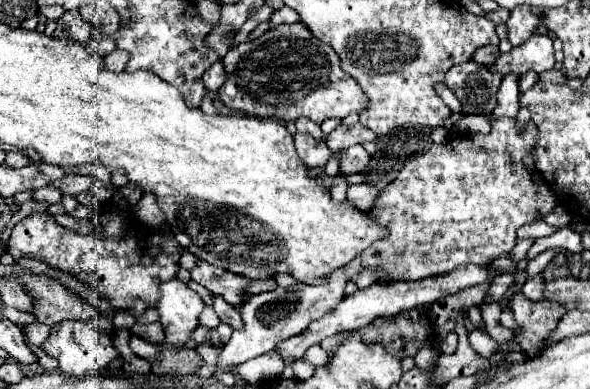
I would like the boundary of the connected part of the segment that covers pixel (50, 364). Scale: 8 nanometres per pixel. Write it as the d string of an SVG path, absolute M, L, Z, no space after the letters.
M24 335L24 340L27 346L35 353L37 356L39 363L48 370L53 370L58 366L57 360L54 358L51 358L50 356L47 356L45 352L40 347L36 347L35 345L31 344L28 340L27 337Z

